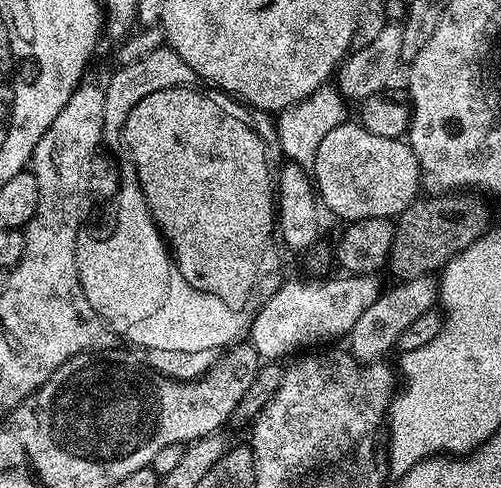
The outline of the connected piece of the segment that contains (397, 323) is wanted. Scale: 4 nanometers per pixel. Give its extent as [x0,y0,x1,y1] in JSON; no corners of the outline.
[348,274,439,362]

